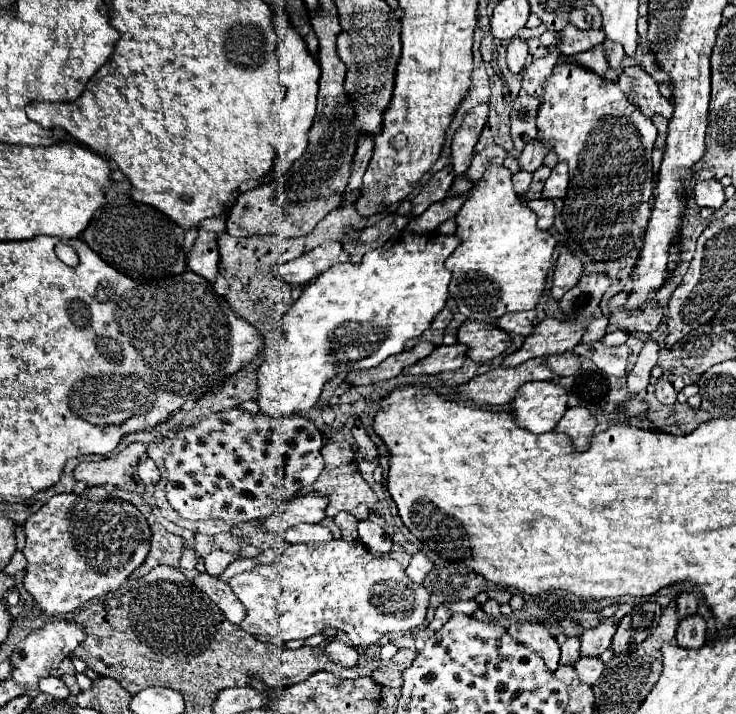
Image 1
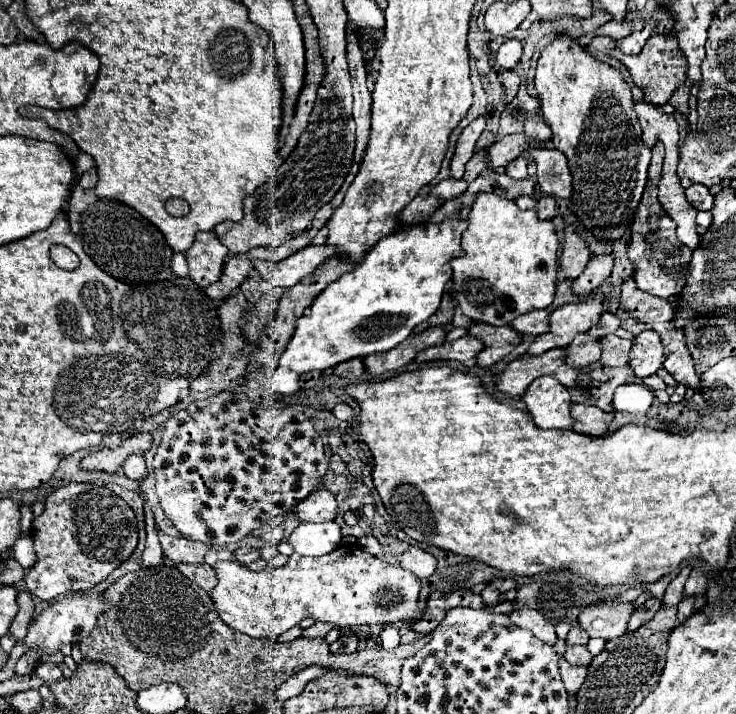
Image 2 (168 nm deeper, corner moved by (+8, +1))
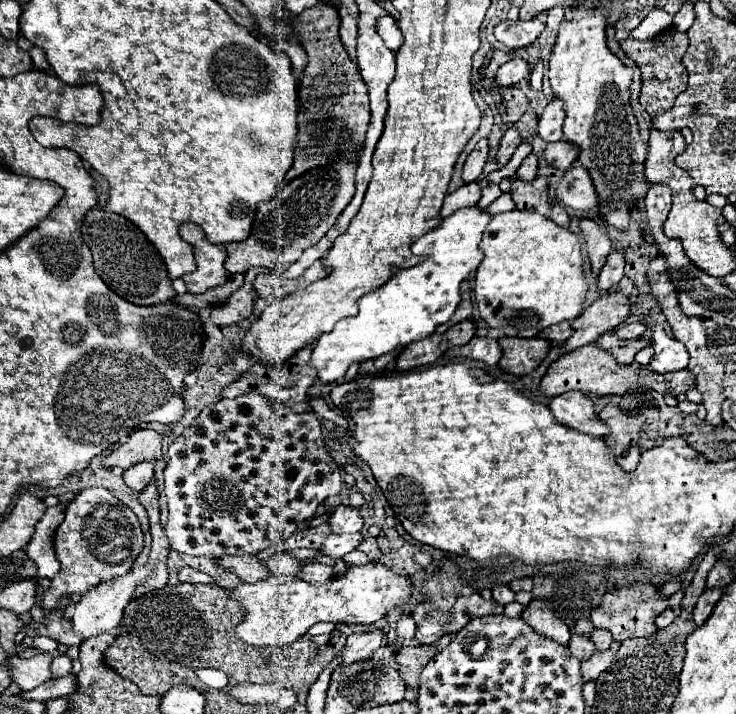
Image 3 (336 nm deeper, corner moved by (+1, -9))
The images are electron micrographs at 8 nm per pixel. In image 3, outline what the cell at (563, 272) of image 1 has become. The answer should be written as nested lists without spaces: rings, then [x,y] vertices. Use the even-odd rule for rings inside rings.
[[[582,219],[580,231],[584,233],[586,251],[588,251],[588,259],[592,265],[592,275],[596,277],[598,271],[602,269],[602,265],[606,263],[606,257],[612,251],[612,241],[608,239],[606,231],[598,223],[594,223],[592,219]]]

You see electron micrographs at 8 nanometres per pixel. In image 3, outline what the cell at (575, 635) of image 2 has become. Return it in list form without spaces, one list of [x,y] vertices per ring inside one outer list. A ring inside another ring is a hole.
[[[594,629],[590,633],[590,641],[596,645],[596,651],[606,651],[610,647],[610,643],[612,643],[610,633],[608,631],[602,631],[602,629]]]

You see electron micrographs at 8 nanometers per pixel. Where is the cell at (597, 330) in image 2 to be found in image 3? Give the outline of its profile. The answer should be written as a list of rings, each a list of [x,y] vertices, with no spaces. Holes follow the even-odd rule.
[[[624,323],[614,331],[614,335],[618,339],[632,339],[632,337],[642,337],[644,331],[646,331],[646,327],[642,323]]]

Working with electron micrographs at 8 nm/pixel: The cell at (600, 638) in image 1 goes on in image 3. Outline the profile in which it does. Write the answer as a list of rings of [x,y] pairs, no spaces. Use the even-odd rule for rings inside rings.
[[[636,583],[632,587],[614,589],[612,593],[606,593],[602,603],[592,611],[592,625],[596,629],[606,629],[612,633],[614,641],[624,641],[630,637],[648,637],[656,631],[654,619],[658,613],[666,609],[666,597],[658,593],[658,587],[652,583]]]

